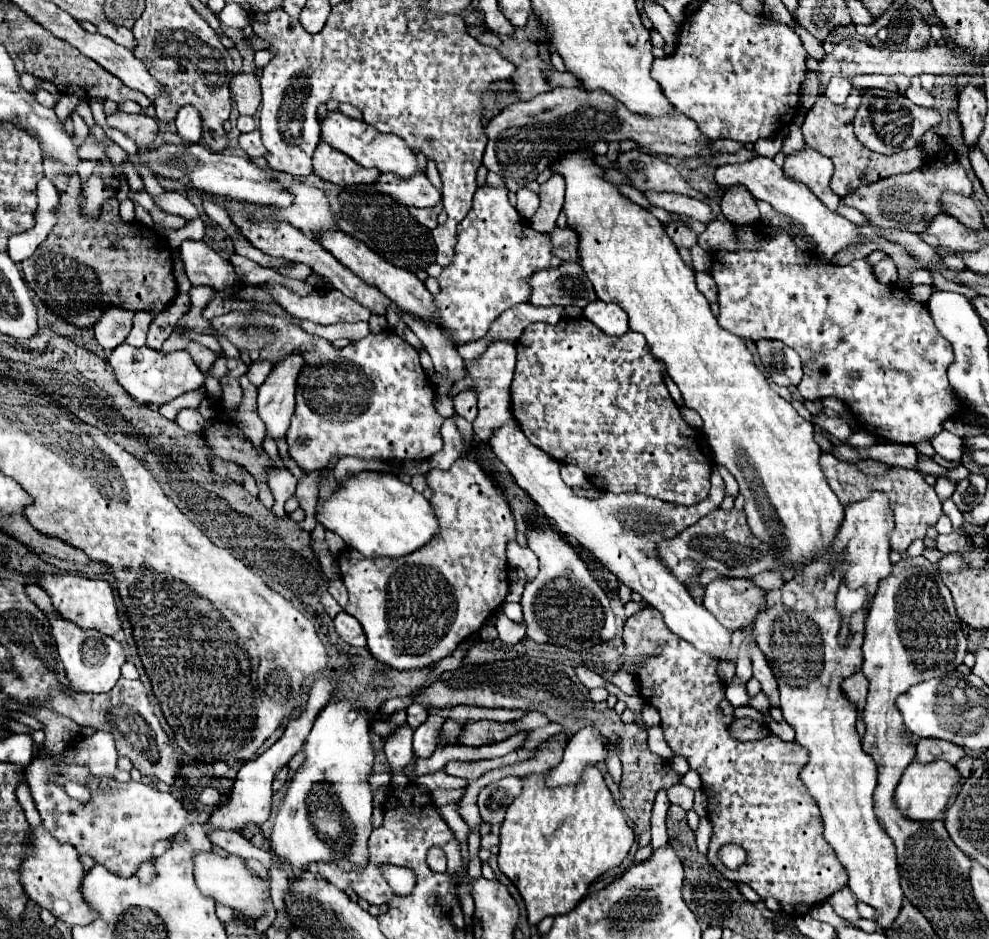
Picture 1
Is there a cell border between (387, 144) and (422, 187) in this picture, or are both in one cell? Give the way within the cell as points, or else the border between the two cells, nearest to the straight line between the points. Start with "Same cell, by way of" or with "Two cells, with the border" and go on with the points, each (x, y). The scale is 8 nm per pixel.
Two cells, with the border (382, 174), (392, 173), (392, 176), (397, 176), (400, 180), (406, 181), (411, 180), (411, 177), (416, 177), (419, 176), (421, 173), (424, 173)

